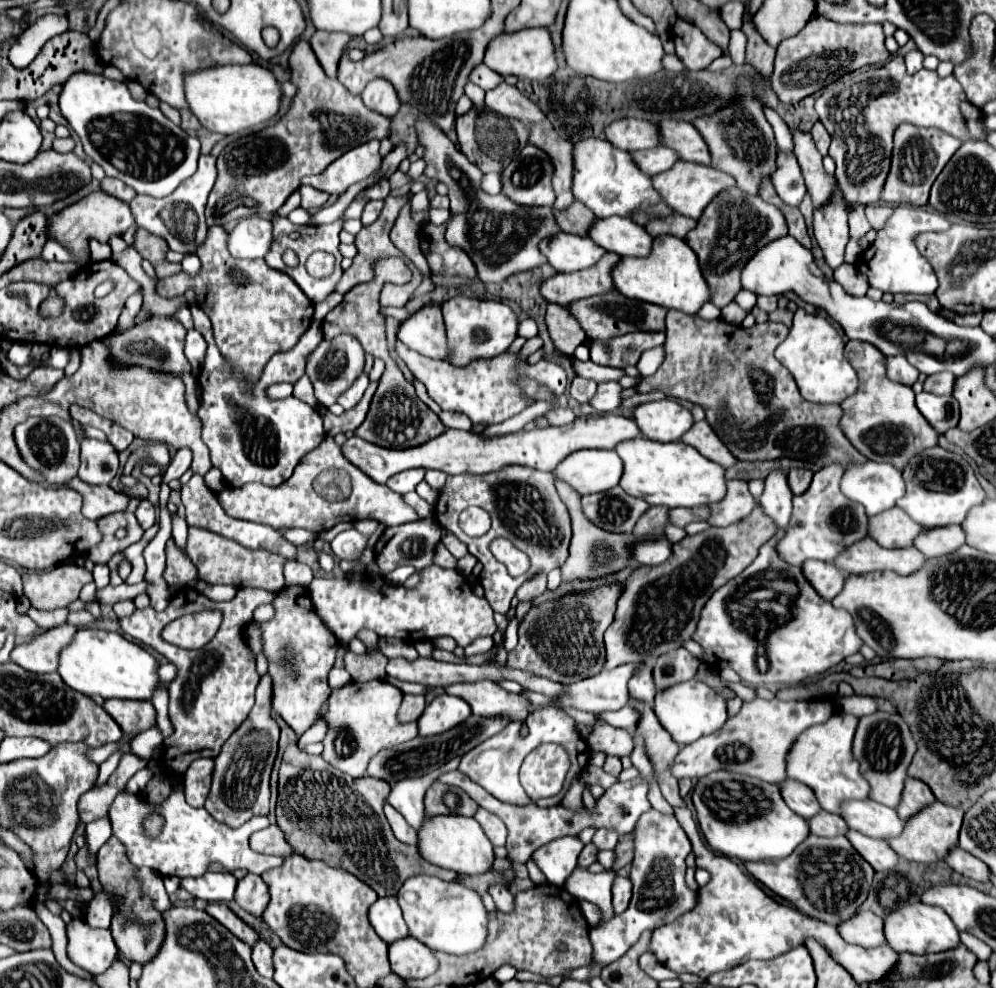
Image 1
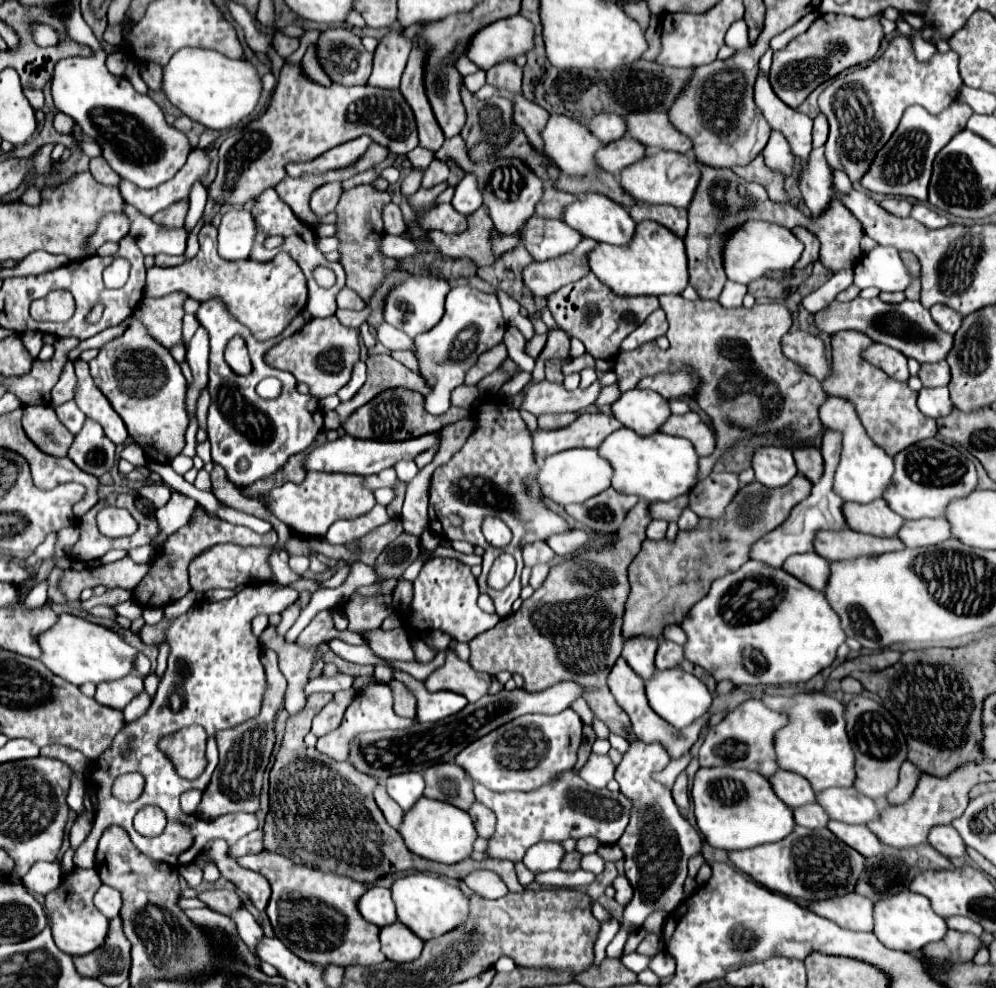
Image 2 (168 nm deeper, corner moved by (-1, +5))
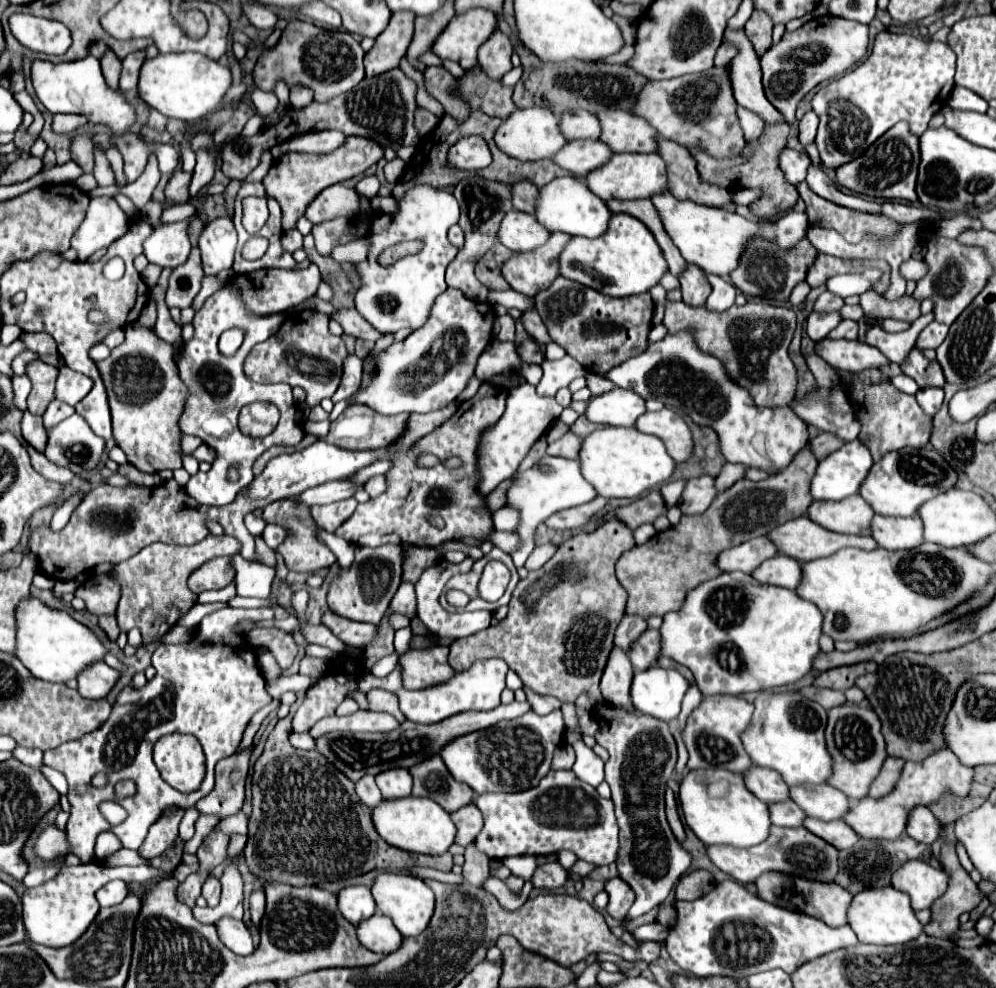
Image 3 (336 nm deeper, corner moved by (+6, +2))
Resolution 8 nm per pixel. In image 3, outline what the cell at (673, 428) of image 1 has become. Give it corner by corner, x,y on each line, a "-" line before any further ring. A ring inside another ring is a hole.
612,389
600,397
592,397
586,409
586,417
592,423
612,427
634,427
636,419
646,413
646,401
634,391

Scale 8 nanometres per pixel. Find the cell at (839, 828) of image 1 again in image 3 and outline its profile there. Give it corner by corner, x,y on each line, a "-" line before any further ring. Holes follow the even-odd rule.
786,801
786,803
772,803
770,805
770,819
774,825
782,825
782,827
802,827
804,825
804,811
792,803
792,801

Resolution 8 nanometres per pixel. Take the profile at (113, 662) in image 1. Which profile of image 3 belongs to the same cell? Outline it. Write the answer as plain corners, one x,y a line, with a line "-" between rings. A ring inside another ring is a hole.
36,597
26,599
18,605
18,633
16,633
16,657
24,667
38,679
52,683
66,683
76,679
84,667
90,667
96,661
102,661
108,649
102,641
82,623
72,619
64,609
52,609
46,603
40,603

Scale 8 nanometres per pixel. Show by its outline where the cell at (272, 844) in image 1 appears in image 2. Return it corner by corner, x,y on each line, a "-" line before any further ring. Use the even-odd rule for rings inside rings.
255,830
247,836
243,836
241,840
237,840
231,848
229,848
229,856
231,858
239,858
239,856
247,856
247,854
257,854
263,850
263,832

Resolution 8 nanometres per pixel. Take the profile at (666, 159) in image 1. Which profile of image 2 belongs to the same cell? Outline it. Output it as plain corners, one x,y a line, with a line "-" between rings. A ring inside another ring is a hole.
623,136
623,140
615,140
605,144
595,152
595,164
611,174
619,174
625,166
637,162
645,154
645,146
641,146
635,138

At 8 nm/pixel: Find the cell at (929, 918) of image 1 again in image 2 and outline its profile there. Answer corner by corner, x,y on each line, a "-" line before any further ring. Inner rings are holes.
901,890
899,894
877,900
873,906
873,920
875,920
873,934
887,948
895,948
895,950
911,952
911,954
921,950
929,942
941,940
947,932
945,920
941,916
935,916
935,912
931,912
929,900
921,894
913,894
911,890

